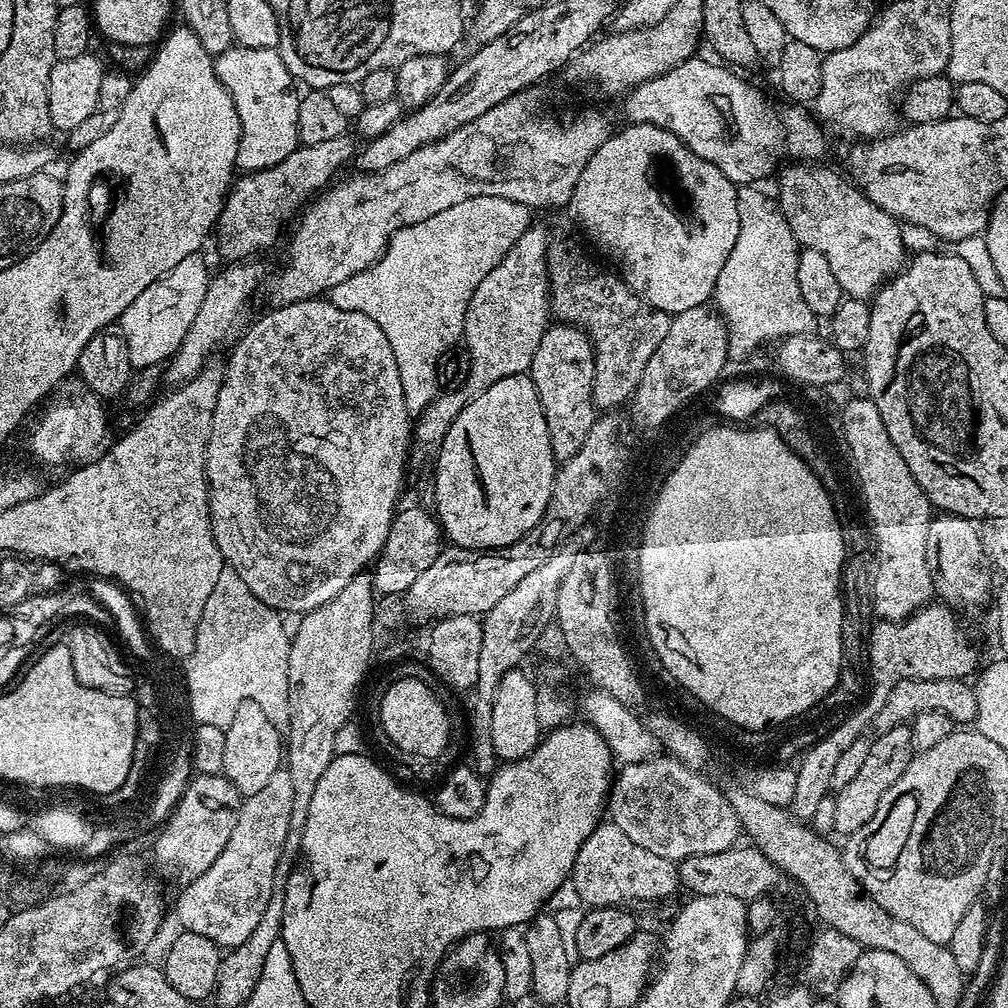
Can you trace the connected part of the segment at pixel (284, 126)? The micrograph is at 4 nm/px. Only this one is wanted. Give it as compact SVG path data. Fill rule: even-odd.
M227 48L215 57L216 73L230 94L240 119L240 145L236 167L244 172L257 172L278 166L300 144L298 138L298 106L300 96L286 62L275 48ZM296 87L296 88L295 88Z

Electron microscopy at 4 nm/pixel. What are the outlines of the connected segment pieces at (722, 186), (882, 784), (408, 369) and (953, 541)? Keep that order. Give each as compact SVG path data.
M631 122L625 123L623 125L625 128L621 132L613 131L607 136L602 142L602 146L598 146L598 150L594 150L594 154L590 158L590 162L586 162L586 166L582 170L582 174L578 174L578 182L574 186L574 194L570 198L570 202L567 204L567 211L572 211L572 216L577 220L578 223L584 227L584 232L617 264L615 267L618 269L618 275L624 284L633 292L638 294L651 308L657 308L663 312L669 314L675 314L681 312L682 310L690 310L691 308L699 308L701 306L707 305L709 301L713 299L714 293L716 291L716 283L718 282L718 274L722 274L722 266L726 266L726 258L730 258L730 250L734 250L734 241L738 239L738 198L736 197L737 185L730 182L730 178L726 178L726 174L722 174L722 170L718 170L718 166L714 166L709 162L709 160L703 160L698 158L698 154L694 154L690 151L683 142L681 142L675 134L670 130L666 130L662 126L654 126L653 124L634 124Z
M905 726L902 728L891 728L879 733L872 740L870 754L866 754L866 762L862 762L862 770L858 770L857 776L840 792L835 793L837 806L835 807L835 831L842 834L841 837L853 836L870 818L874 818L874 810L878 810L878 802L882 802L882 794L902 778L906 766L910 766L914 755L912 742L912 729Z
M479 196L458 202L458 206L450 206L450 210L442 210L442 214L426 218L426 222L399 228L392 235L388 249L375 264L332 288L330 299L338 310L354 310L366 314L366 318L374 318L374 322L382 326L382 334L390 338L409 414L426 410L426 406L430 406L438 394L436 363L442 354L446 354L446 350L461 343L464 315L470 298L474 298L474 290L478 290L478 282L482 282L482 278L486 278L486 274L490 274L490 270L494 270L494 266L506 258L510 246L514 246L514 242L518 242L518 238L522 238L524 231L533 223L532 216L533 213L526 206L497 196Z
M948 513L933 517L928 526L927 558L933 577L933 589L947 607L961 613L980 610L987 602L989 605L994 592L992 560L976 528L973 521Z

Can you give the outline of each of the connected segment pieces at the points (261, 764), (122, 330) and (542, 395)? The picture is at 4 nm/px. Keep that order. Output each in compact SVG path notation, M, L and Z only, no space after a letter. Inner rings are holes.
M244 700L234 710L234 722L224 729L226 734L226 751L222 754L223 775L232 783L241 794L241 797L247 798L258 794L262 786L266 786L274 770L282 767L282 761L286 756L286 744L282 739L281 729L266 718L262 706L258 702Z
M197 254L182 258L174 270L159 276L126 306L118 321L118 331L126 342L133 369L163 365L172 359L178 346L182 346L182 338L186 338L186 330L190 330L190 322L194 322L198 314L198 306L202 306L202 298L206 298L210 271L202 257Z
M556 322L542 334L540 345L532 359L530 375L546 414L546 426L550 430L550 450L558 462L574 458L574 454L582 450L582 442L586 442L590 426L597 418L598 412L592 402L595 357L592 343L581 328Z

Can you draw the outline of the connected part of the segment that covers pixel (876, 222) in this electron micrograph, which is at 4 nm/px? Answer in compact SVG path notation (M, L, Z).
M792 162L783 169L784 173L779 173L780 213L786 218L797 244L810 250L818 250L826 258L845 297L867 301L905 267L906 255L904 256L904 236L900 233L901 225L895 216L874 206L874 202L870 202L870 198L866 198L851 179L843 180L834 169L819 168L820 166L816 162Z

